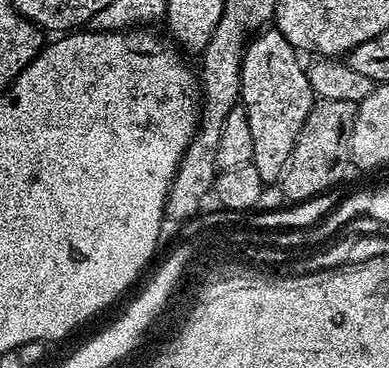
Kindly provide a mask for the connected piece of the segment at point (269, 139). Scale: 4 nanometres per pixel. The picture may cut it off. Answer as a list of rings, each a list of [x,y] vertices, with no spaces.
[[[265,29],[252,36],[244,48],[244,60],[240,66],[240,103],[250,121],[250,141],[254,141],[252,167],[258,169],[265,185],[277,182],[286,165],[286,157],[298,141],[298,132],[314,102],[312,86],[305,64],[295,47],[275,29]]]

